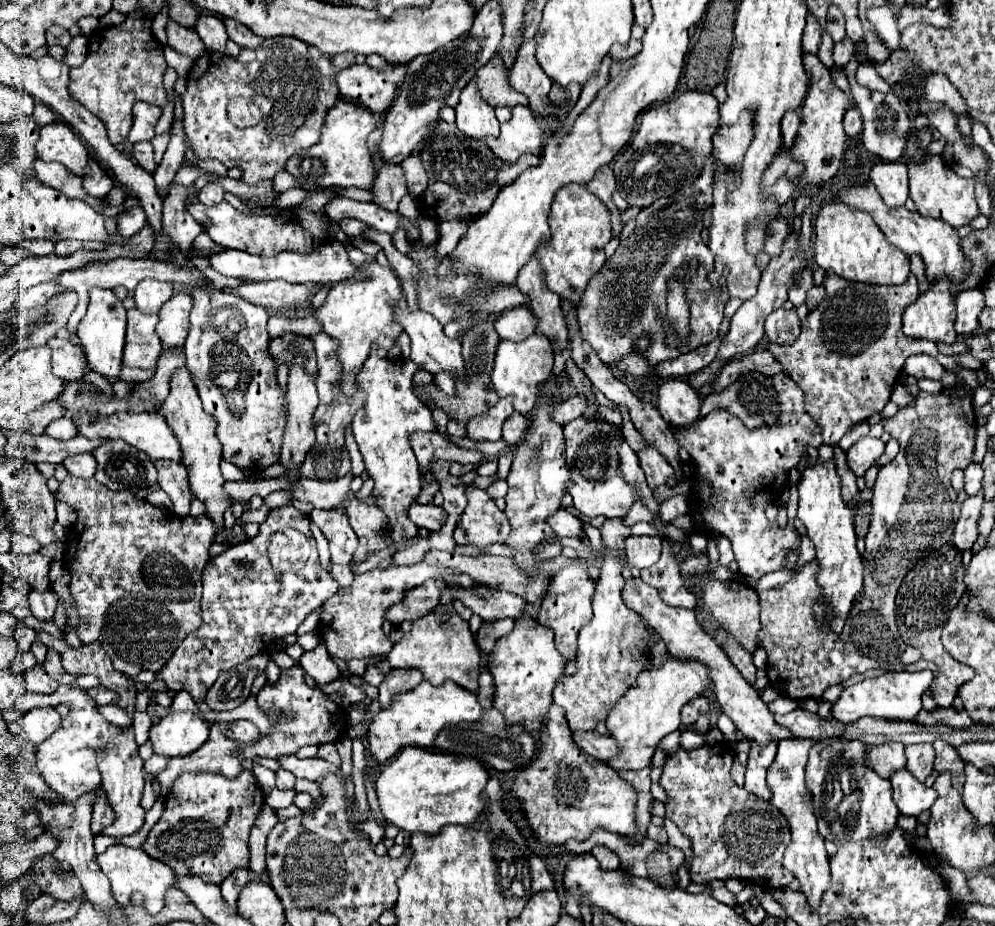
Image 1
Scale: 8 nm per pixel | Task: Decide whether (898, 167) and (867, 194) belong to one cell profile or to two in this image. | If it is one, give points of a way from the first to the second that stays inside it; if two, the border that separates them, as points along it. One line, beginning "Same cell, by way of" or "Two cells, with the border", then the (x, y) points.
Two cells, with the border (870, 182), (874, 183), (874, 186), (878, 189), (879, 195), (882, 197), (882, 200), (889, 207), (895, 208), (905, 206)

